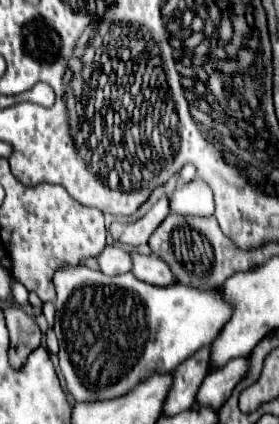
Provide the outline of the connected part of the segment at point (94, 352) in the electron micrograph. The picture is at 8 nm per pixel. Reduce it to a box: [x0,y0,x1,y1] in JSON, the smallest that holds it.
[53,266,233,400]

